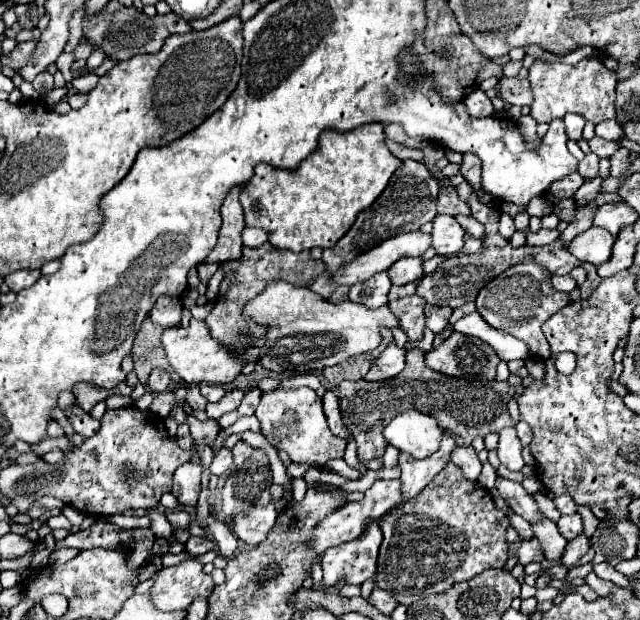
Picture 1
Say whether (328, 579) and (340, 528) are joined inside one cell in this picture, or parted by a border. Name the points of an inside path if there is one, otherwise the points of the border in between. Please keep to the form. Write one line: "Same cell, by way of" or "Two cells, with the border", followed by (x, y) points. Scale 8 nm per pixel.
Two cells, with the border (321, 556), (329, 548), (356, 540), (363, 534)

